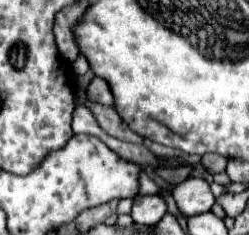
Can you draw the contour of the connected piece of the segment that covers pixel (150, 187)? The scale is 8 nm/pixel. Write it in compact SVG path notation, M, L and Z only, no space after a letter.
M141 170L141 176L139 176L139 194L157 194L159 192L159 186L147 176L145 170Z

